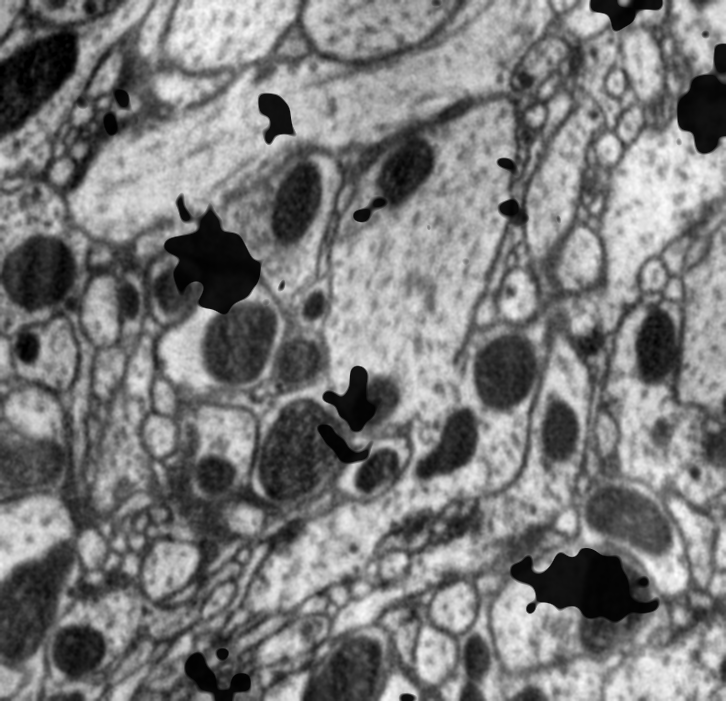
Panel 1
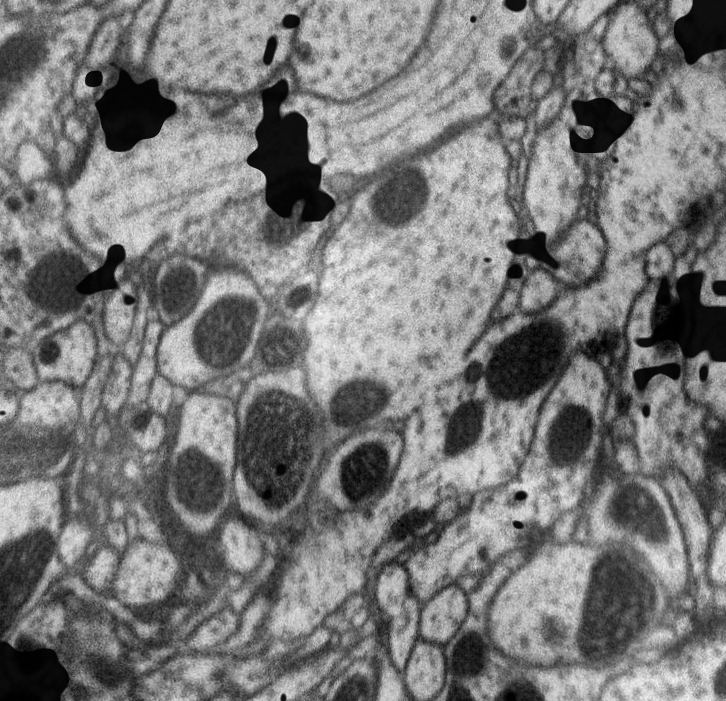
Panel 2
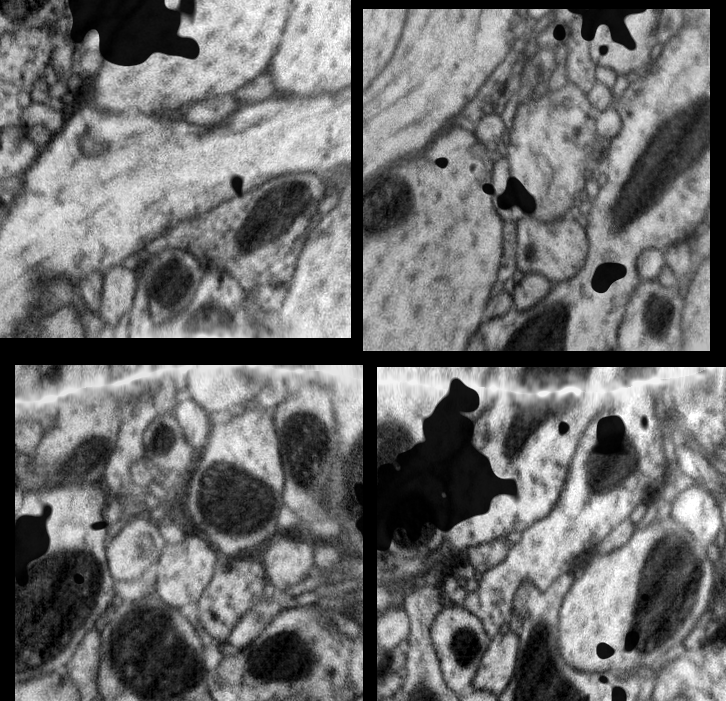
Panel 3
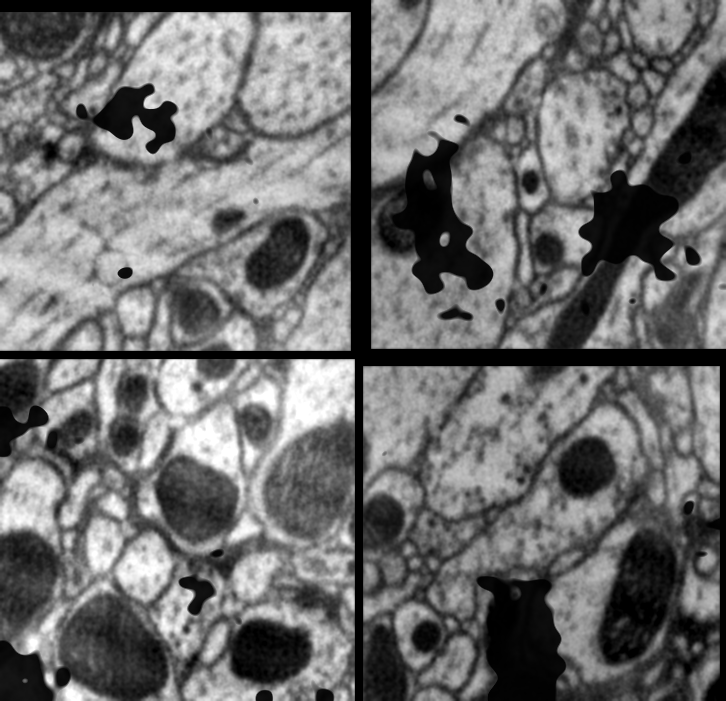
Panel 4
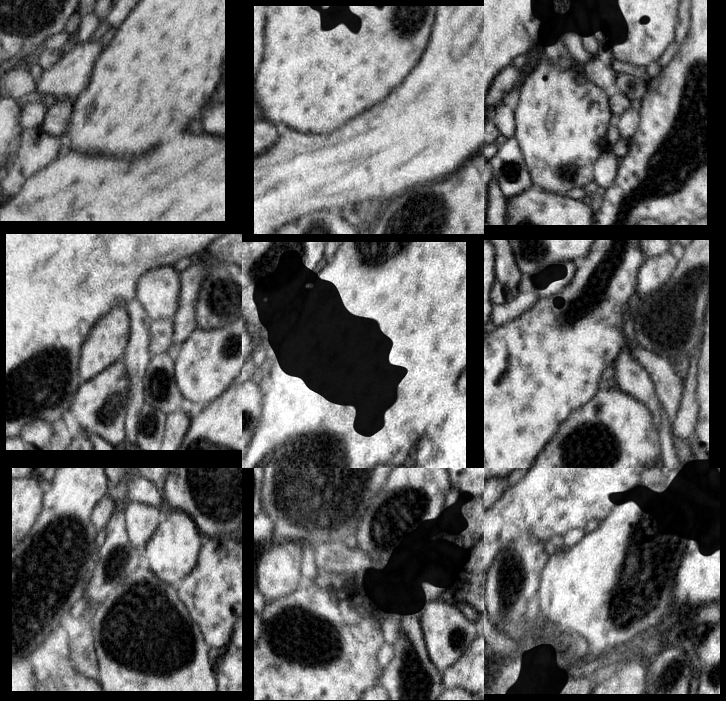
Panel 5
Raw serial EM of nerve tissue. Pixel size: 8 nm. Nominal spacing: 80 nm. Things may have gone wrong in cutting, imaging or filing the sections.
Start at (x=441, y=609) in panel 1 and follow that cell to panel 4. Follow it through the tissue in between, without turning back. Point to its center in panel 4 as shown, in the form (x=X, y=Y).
(x=454, y=666)

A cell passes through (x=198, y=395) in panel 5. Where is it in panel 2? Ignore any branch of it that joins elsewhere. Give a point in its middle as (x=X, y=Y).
(x=220, y=336)

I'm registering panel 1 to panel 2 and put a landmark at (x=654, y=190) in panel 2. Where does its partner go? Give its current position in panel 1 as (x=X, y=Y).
(x=657, y=202)

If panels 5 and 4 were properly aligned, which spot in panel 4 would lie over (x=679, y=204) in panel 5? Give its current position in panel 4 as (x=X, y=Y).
(x=690, y=213)

